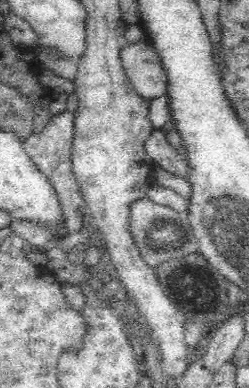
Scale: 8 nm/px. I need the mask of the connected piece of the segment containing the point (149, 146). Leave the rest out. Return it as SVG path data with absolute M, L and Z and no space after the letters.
M154 129L144 143L144 150L156 165L164 170L180 176L187 181L191 168L185 155L176 153L176 149L168 143L166 134L160 129Z

